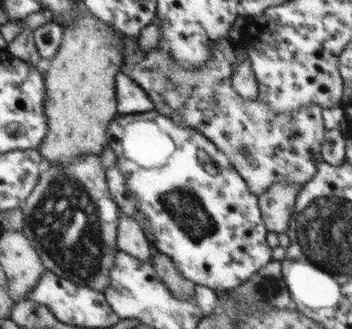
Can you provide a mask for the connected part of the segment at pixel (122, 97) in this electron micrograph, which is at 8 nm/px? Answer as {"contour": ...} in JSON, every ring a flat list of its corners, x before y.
{"contour":[[119,73,117,77,117,99,121,114,142,113,156,109,155,102,130,76]]}

